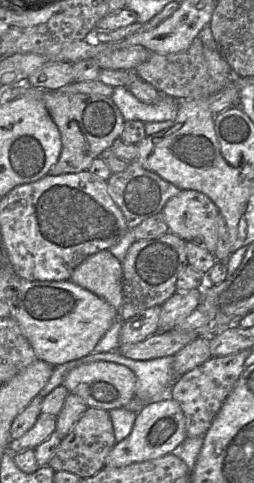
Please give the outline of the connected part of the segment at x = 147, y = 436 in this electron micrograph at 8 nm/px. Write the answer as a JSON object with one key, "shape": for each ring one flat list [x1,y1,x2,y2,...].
{"shape":[[172,398,151,403,137,413,131,433,111,449,104,467,124,467,171,453,185,439,185,418,180,405]]}

